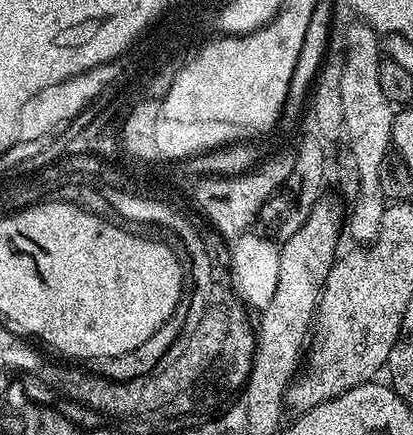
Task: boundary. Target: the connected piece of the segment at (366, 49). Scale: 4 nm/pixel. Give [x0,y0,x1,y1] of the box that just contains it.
[340,22,396,246]

